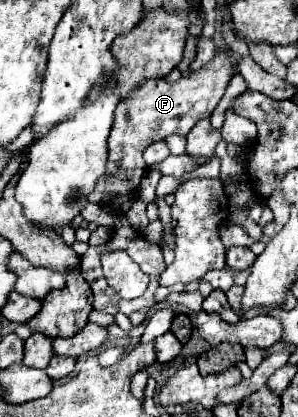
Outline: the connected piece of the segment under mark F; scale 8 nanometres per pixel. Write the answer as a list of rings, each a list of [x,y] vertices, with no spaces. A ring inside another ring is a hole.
[[[221,46],[217,48],[215,58],[201,70],[181,76],[175,82],[149,80],[143,86],[139,86],[129,100],[119,102],[115,108],[115,120],[107,140],[107,148],[109,148],[107,172],[99,178],[95,190],[89,194],[89,202],[109,204],[117,196],[129,196],[129,194],[133,196],[139,190],[143,174],[147,172],[147,166],[143,164],[143,150],[149,144],[157,140],[165,140],[171,134],[187,136],[187,132],[201,118],[209,118],[215,106],[219,104],[233,74],[235,70],[231,64],[229,48]]]

